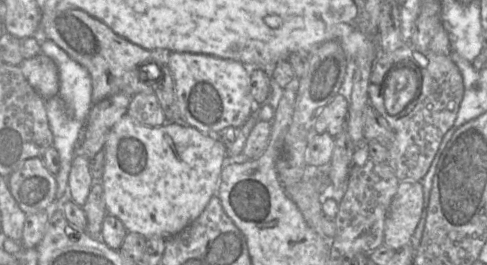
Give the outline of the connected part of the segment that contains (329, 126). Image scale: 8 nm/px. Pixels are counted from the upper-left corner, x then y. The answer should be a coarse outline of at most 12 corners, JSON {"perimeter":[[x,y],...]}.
{"perimeter":[[337,94],[313,131],[335,137],[347,128],[349,104]]}

